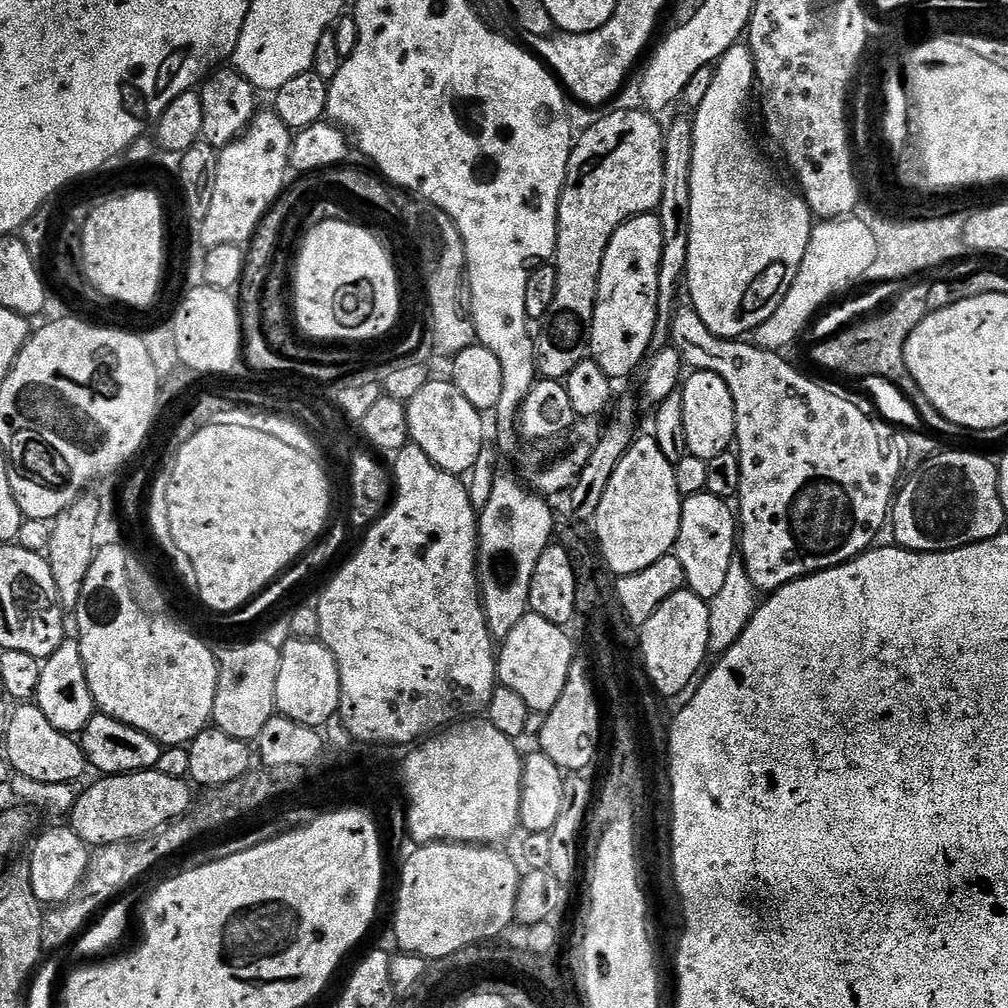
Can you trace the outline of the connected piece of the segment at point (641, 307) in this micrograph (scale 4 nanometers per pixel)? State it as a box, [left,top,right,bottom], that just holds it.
[588,214,662,382]

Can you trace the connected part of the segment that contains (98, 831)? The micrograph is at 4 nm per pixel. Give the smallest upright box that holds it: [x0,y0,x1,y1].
[70,770,194,846]

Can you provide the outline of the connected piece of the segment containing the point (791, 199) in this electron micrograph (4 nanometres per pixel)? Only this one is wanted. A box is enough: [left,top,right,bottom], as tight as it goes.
[686,42,814,340]

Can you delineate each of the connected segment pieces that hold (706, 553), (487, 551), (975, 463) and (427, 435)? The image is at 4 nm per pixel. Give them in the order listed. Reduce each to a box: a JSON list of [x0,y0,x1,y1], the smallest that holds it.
[[674,492,738,601],[476,476,554,642],[890,451,1006,552],[407,379,486,477]]

